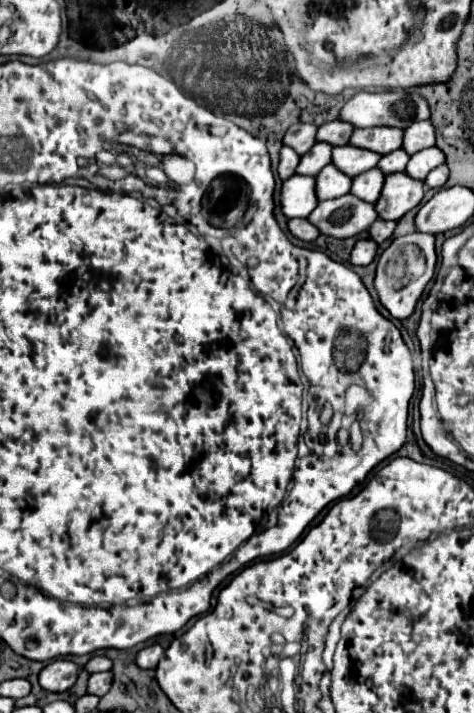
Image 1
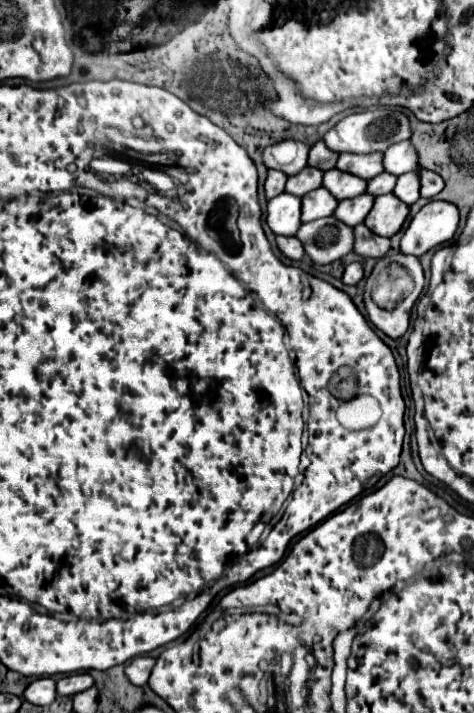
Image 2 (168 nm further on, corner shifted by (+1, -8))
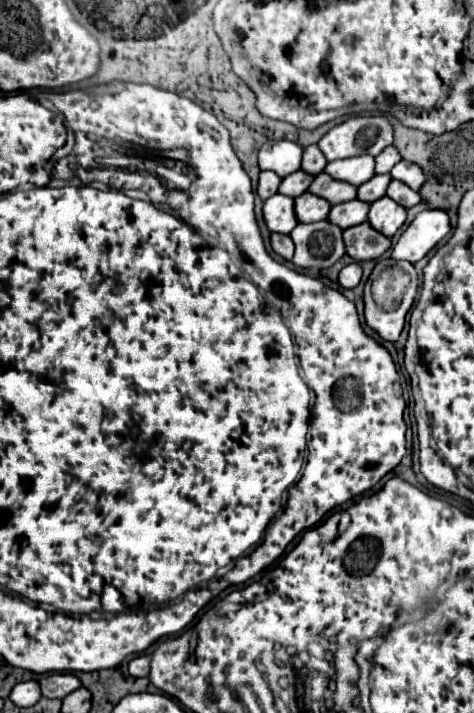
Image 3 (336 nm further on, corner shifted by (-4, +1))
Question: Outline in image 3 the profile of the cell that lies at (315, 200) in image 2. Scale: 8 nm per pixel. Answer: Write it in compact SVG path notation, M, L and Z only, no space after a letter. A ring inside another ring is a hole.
M305 192L303 196L295 198L295 216L297 216L297 222L301 224L307 224L307 222L319 222L319 220L325 220L327 214L329 214L329 202L325 202L323 198L317 198L309 192Z

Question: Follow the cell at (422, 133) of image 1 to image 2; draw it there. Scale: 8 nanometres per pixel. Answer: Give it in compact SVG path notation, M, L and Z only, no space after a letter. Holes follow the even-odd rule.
M404 141L404 143L396 143L392 147L388 147L388 151L384 151L384 169L388 173L394 175L402 175L408 173L416 167L416 147L412 145L412 141Z

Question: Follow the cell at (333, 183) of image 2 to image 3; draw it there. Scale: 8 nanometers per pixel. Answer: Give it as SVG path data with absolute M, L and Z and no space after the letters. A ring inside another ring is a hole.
M321 172L313 178L313 184L309 186L307 192L317 194L319 198L325 198L331 206L357 198L357 188L355 186L351 186L347 182L337 182L331 176L327 176L325 172Z

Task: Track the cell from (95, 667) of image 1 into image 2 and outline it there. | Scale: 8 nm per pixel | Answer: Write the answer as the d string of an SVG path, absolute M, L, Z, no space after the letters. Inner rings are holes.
M74 673L74 675L68 675L68 677L62 677L56 685L56 691L58 695L76 695L84 689L90 689L94 685L94 679L88 675L88 673Z

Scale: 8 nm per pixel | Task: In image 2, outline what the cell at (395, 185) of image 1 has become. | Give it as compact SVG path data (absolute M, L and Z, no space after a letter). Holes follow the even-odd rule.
M388 193L388 195L376 197L374 207L368 213L368 217L366 217L364 223L376 235L392 237L404 225L408 213L410 213L410 207L406 203L400 203L400 199L396 199L396 195Z

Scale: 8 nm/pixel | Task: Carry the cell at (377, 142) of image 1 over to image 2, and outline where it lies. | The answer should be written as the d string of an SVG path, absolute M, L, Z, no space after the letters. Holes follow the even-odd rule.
M376 151L372 155L352 155L352 153L344 153L344 155L340 155L336 167L340 171L354 173L354 175L358 175L362 179L368 179L368 181L384 171L382 153L376 153Z

